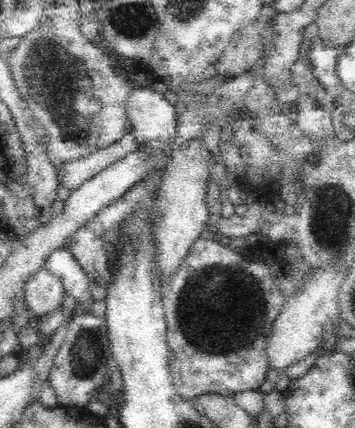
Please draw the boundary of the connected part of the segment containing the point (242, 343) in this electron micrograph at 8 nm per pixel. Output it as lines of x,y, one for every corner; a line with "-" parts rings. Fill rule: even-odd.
205,234
191,245
177,270
162,280
161,300
169,347
169,373
179,396
189,401
203,394
233,396
238,392
259,390
266,382
270,369
266,358
267,336
286,301
267,264
248,262
239,250
223,246

